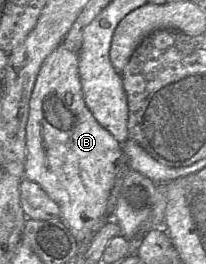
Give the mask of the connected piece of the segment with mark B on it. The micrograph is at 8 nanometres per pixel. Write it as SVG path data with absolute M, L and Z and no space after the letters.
M61 43L61 45L59 45L51 54L48 55L48 57L44 60L44 62L41 65L41 68L40 68L39 73L36 78L32 96L30 99L30 112L29 112L27 126L26 126L26 162L25 162L25 176L24 177L33 181L33 182L36 182L49 195L49 197L57 203L57 205L60 209L60 213L61 213L61 220L64 222L64 224L70 230L70 232L73 235L76 242L78 244L87 245L87 244L90 244L94 235L101 229L101 227L105 224L105 222L107 220L110 220L110 219L106 219L107 201L110 196L110 192L113 187L115 178L116 178L117 174L121 171L121 166L122 166L122 164L125 164L126 160L124 159L124 153L123 153L123 149L121 147L122 145L115 140L113 135L108 130L106 130L104 127L102 127L96 121L96 119L94 118L94 116L92 115L92 113L90 112L88 107L86 106L83 91L82 91L81 81L80 81L80 77L79 77L78 62L79 62L79 53L74 53L74 52L66 49Z

